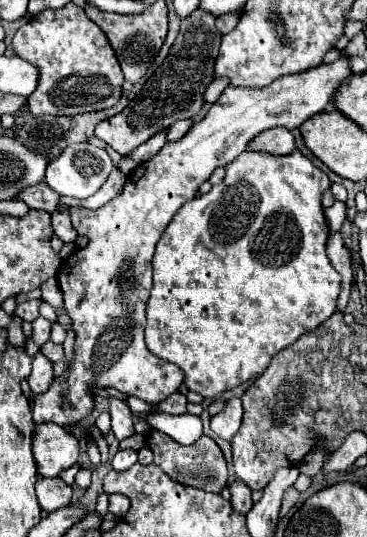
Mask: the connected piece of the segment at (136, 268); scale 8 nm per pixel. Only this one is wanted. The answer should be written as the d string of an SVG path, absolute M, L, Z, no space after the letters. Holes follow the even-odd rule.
M342 56L332 64L320 64L306 72L280 78L262 90L226 88L210 112L192 124L180 140L166 144L154 158L132 170L124 190L106 206L98 210L68 208L72 226L88 238L88 246L68 256L58 272L66 312L76 332L76 356L72 366L62 374L62 382L56 378L46 394L36 396L36 422L78 424L94 408L90 386L110 386L150 404L162 402L178 392L184 382L184 372L176 364L154 356L144 342L146 304L152 290L152 256L162 232L178 208L196 196L198 186L210 178L214 168L232 162L256 134L276 126L294 130L310 116L322 112L338 94L342 80L350 76L350 58ZM58 392L62 392L64 404L58 402Z

